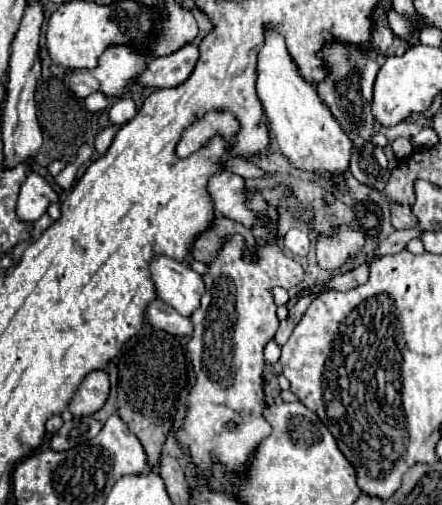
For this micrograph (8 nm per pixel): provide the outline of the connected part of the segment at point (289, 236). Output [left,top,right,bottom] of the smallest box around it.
[283,228,311,256]

